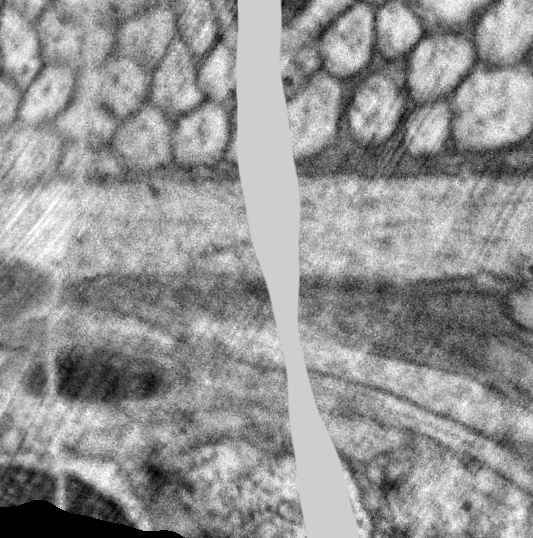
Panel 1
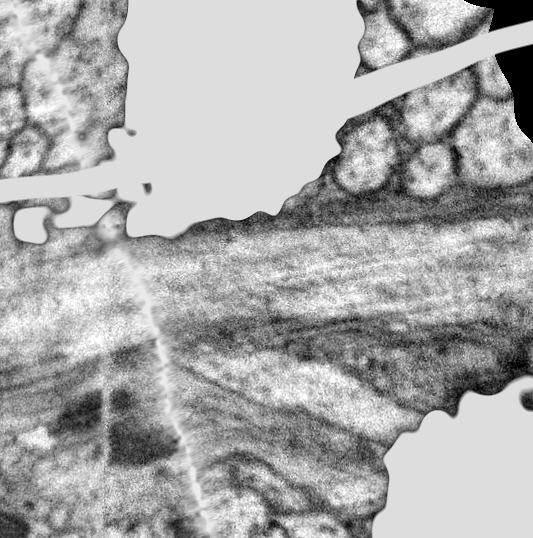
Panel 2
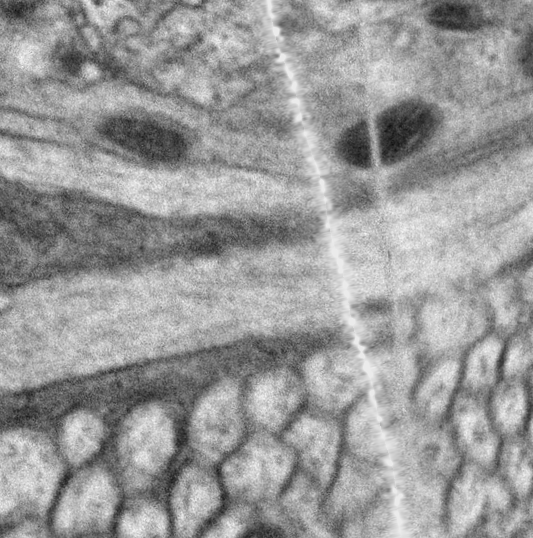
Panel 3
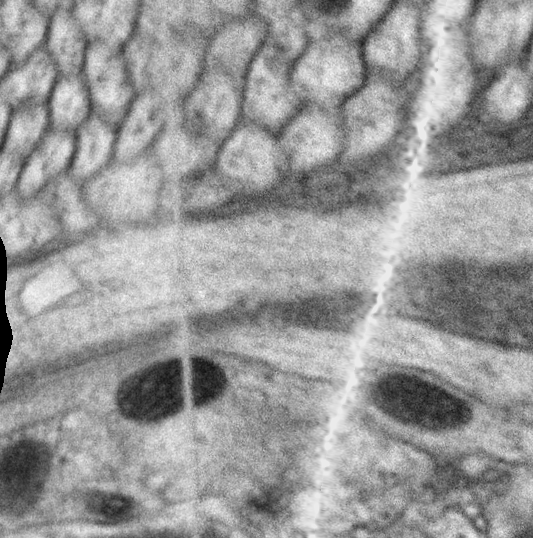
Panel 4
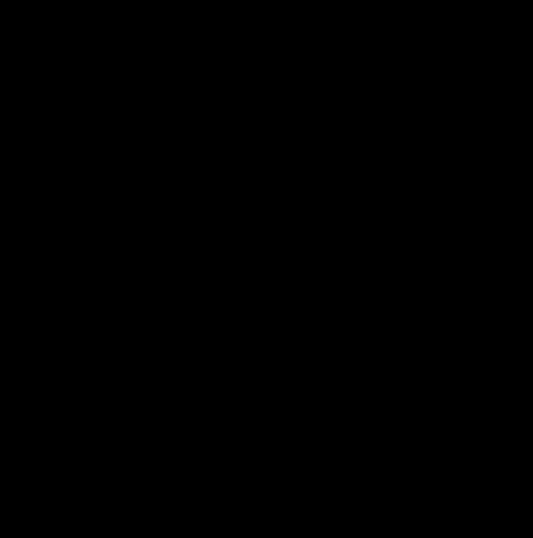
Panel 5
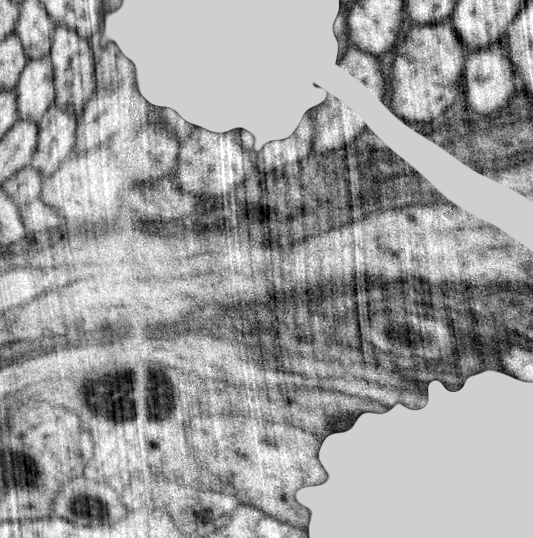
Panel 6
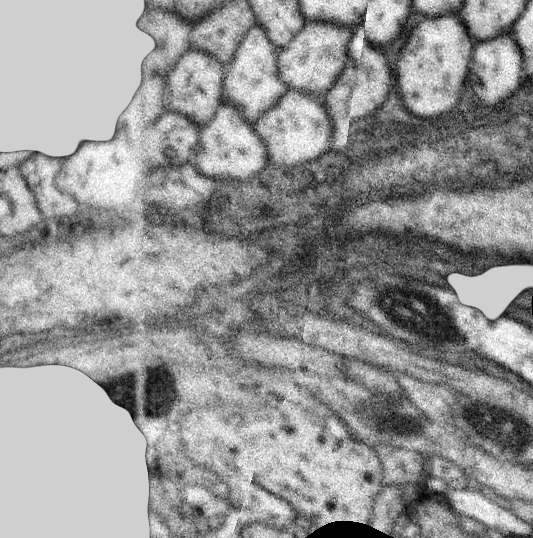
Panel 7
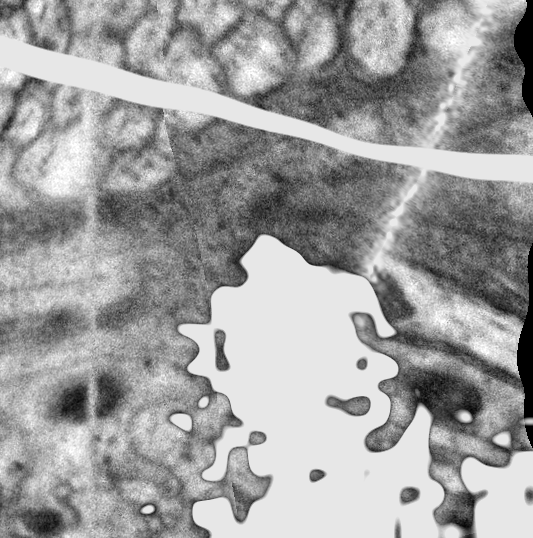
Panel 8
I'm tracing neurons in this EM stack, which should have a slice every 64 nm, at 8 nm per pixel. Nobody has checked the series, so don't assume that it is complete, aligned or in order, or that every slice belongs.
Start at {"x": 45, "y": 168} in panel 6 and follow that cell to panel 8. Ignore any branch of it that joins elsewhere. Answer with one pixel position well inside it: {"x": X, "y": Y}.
{"x": 35, "y": 109}

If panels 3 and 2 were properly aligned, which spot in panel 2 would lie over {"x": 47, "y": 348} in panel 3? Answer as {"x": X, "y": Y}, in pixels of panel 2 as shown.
{"x": 457, "y": 255}

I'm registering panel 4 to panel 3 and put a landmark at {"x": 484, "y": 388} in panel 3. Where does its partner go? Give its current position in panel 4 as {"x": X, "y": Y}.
{"x": 92, "y": 131}

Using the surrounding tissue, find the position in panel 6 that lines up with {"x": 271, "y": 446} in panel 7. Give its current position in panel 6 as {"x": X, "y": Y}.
{"x": 265, "y": 474}

